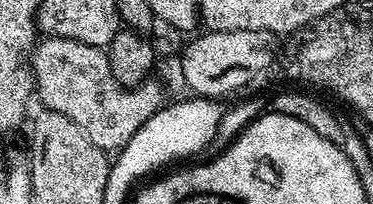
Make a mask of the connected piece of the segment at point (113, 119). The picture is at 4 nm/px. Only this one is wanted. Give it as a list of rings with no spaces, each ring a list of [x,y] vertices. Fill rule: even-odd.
[[[44,36],[29,54],[29,73],[33,78],[34,92],[35,89],[39,92],[42,104],[48,109],[68,116],[92,144],[104,151],[121,150],[133,139],[134,133],[161,108],[159,97],[163,93],[162,87],[154,79],[148,79],[134,85],[132,89],[124,89],[117,83],[117,79],[113,79],[106,52],[98,45],[86,45],[76,41],[61,40],[59,37]]]

